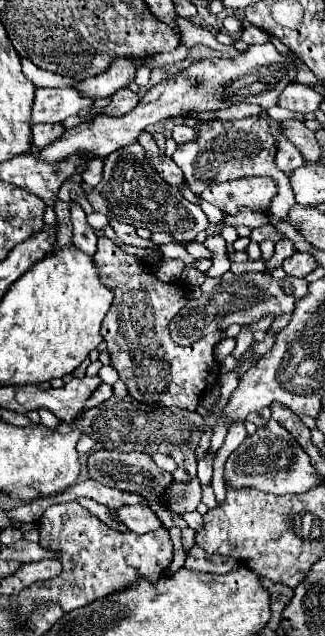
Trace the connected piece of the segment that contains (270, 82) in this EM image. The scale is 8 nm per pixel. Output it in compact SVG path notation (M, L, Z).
M271 42L261 46L247 46L247 50L235 58L203 58L193 62L189 68L169 76L155 88L151 88L131 112L123 116L99 114L89 122L69 128L61 136L61 140L55 140L53 144L45 146L39 152L39 156L49 162L61 160L73 152L85 152L89 156L107 156L117 148L133 144L143 130L151 128L159 120L179 116L189 110L195 110L195 112L221 110L239 102L259 104L267 110L277 104L277 96L281 94L281 88L293 82L295 76L297 76L297 56L293 52L279 54Z

